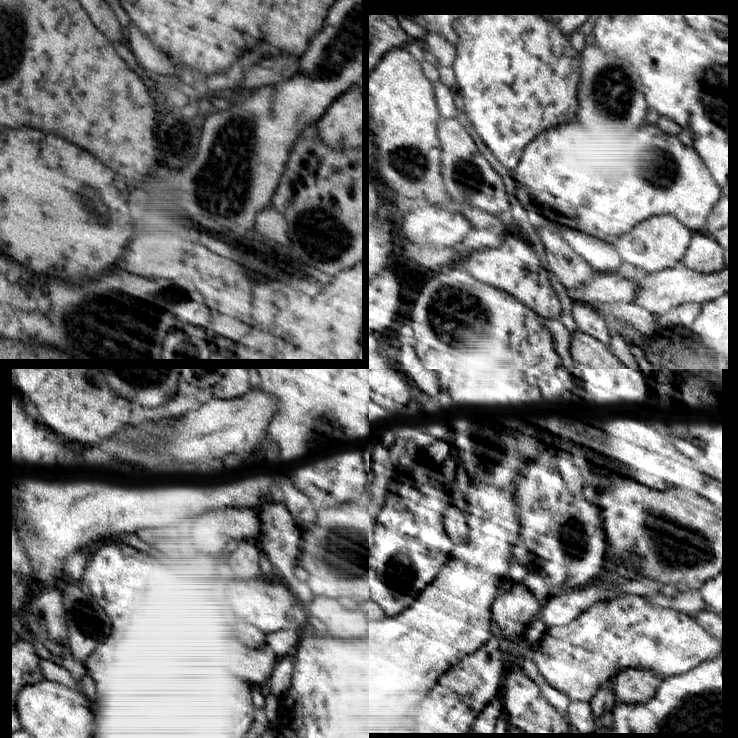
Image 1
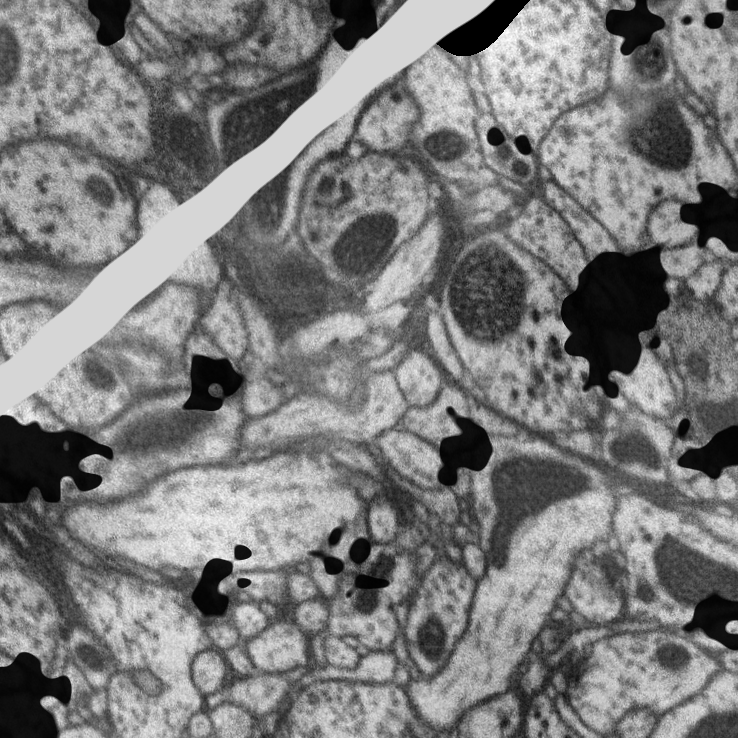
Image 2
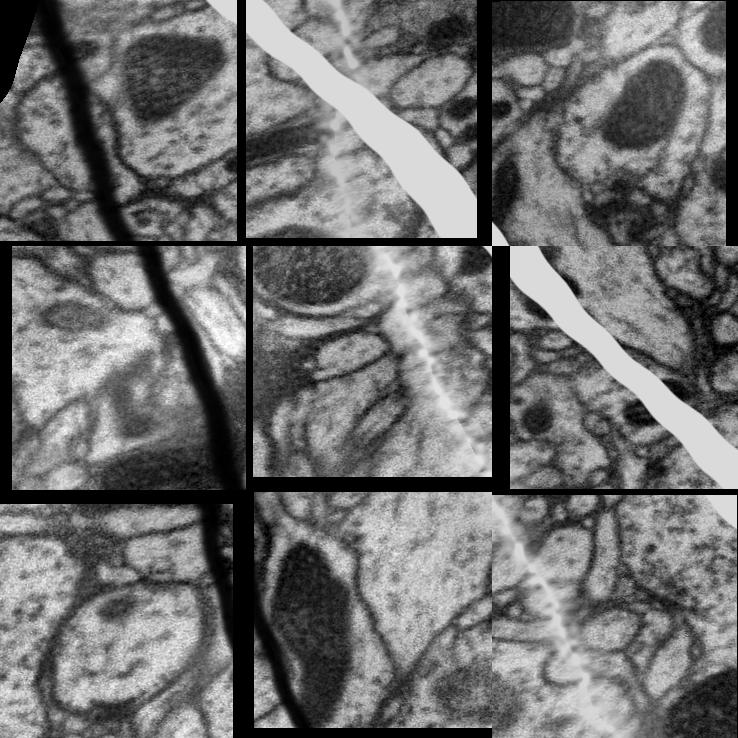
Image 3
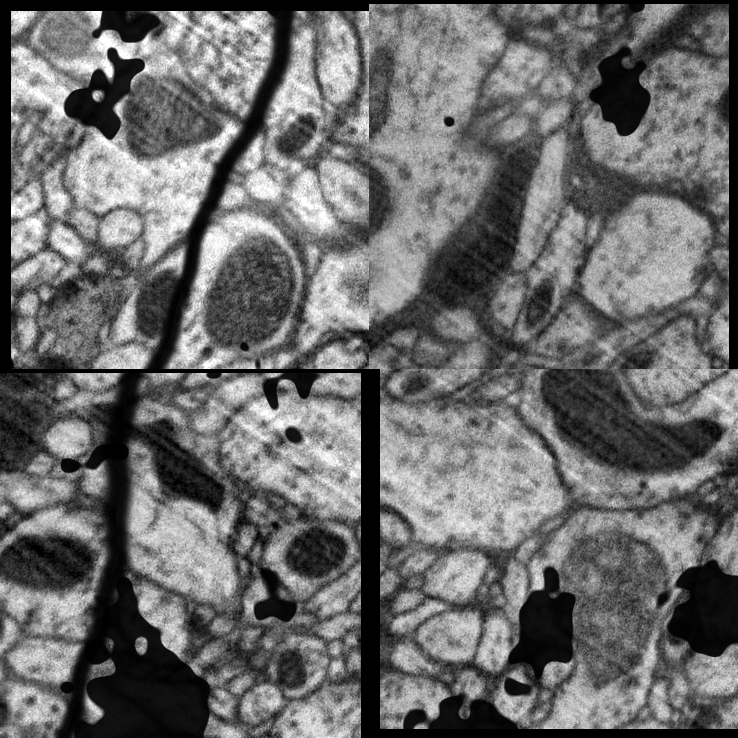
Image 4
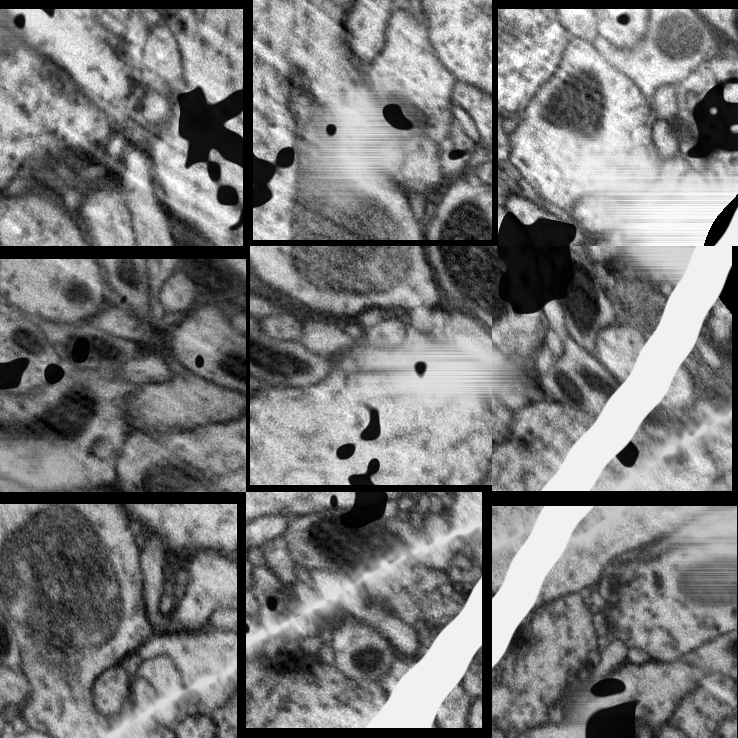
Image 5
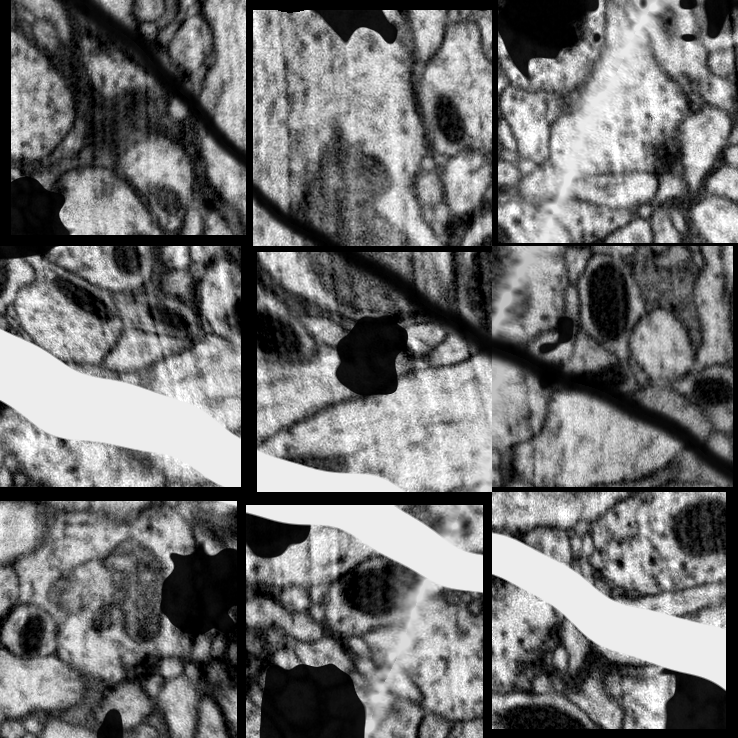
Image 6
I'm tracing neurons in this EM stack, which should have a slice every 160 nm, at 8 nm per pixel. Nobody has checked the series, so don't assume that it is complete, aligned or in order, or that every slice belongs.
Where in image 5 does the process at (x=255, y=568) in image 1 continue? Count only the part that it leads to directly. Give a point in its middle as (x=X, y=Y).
(x=163, y=673)

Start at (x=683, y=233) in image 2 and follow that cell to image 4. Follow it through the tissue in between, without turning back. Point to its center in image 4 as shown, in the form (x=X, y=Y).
(x=117, y=229)

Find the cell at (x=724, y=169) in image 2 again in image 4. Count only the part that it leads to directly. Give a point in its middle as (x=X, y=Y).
(x=157, y=144)

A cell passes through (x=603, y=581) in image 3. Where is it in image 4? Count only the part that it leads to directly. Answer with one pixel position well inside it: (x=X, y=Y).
(x=404, y=656)

